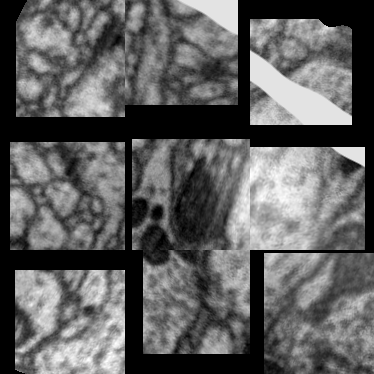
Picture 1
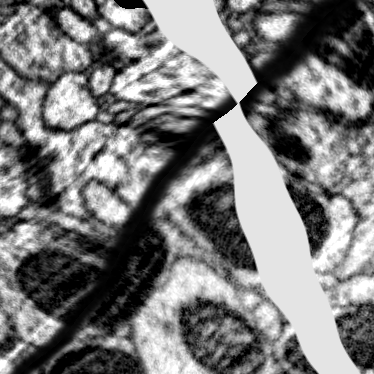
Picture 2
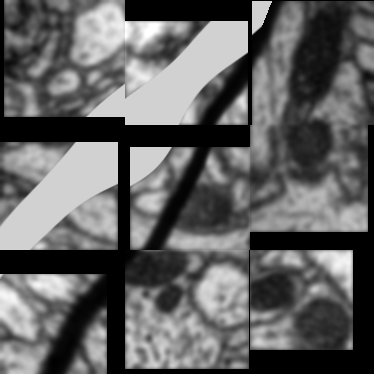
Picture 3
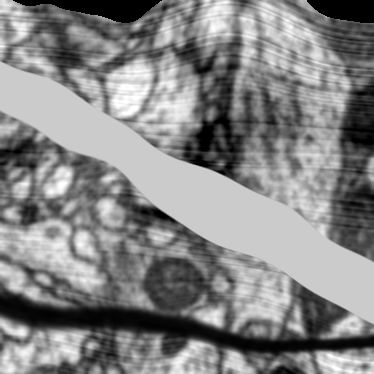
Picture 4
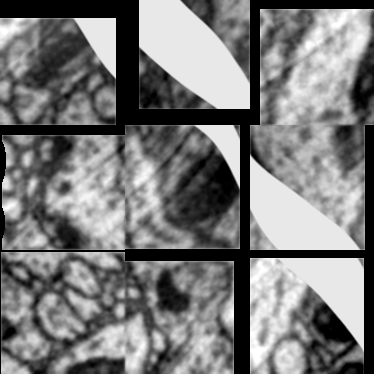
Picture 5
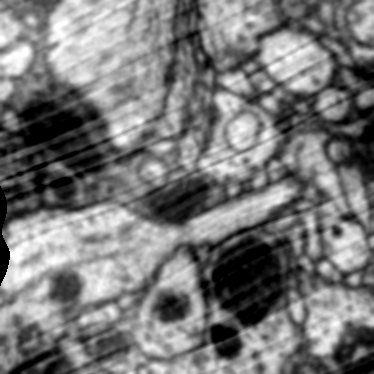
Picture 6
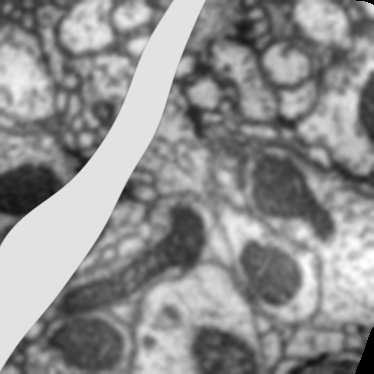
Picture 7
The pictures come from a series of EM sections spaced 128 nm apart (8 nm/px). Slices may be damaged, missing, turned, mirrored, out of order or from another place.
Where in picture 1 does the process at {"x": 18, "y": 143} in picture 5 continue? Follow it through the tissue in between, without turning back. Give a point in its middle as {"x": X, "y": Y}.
{"x": 69, "y": 13}

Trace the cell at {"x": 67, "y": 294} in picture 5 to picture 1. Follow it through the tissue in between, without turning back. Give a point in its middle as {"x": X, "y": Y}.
{"x": 46, "y": 237}

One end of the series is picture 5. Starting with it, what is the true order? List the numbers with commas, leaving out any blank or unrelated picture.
5, 1, 4, 3, 6, 7, 2

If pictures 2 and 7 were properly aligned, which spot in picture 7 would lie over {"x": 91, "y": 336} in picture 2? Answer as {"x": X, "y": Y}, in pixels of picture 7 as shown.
{"x": 88, "y": 309}

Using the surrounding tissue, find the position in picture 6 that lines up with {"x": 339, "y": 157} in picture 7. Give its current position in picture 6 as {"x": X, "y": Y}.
{"x": 304, "y": 326}

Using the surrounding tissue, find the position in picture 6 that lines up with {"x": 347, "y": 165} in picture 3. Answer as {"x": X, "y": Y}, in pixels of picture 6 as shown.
{"x": 30, "y": 221}

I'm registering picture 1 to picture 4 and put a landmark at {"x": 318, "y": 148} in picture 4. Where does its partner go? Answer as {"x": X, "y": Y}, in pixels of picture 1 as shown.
{"x": 330, "y": 171}

